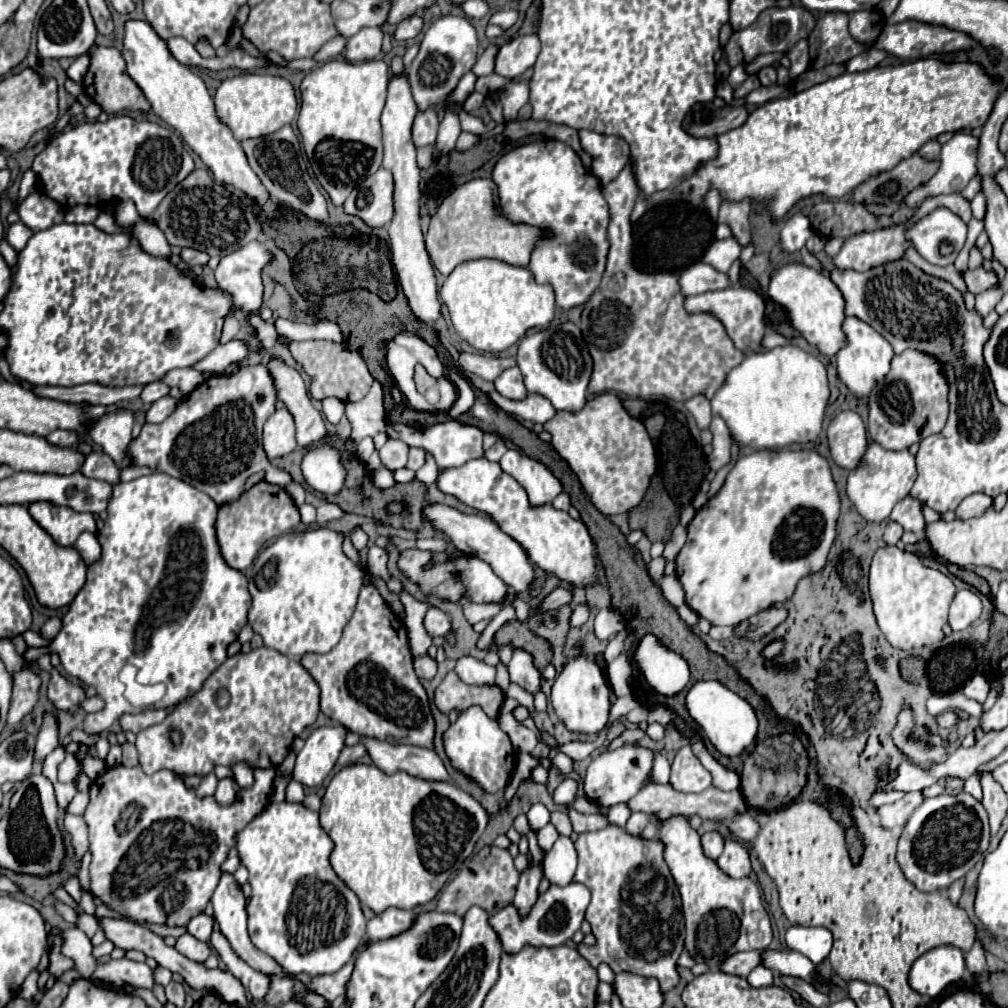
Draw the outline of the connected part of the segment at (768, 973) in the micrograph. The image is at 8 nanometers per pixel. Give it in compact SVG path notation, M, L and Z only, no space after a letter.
M767 967L753 969L753 973L749 973L747 981L753 987L769 987L769 985L773 985L773 971L767 969Z

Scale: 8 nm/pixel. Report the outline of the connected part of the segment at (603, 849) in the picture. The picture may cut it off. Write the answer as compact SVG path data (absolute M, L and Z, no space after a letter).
M609 825L593 833L579 833L575 849L579 853L575 881L591 891L585 919L597 937L593 947L577 947L577 951L593 967L607 963L615 973L629 971L641 977L655 977L663 993L671 991L679 983L677 959L683 951L685 923L681 897L663 859L665 845L637 839L625 829Z

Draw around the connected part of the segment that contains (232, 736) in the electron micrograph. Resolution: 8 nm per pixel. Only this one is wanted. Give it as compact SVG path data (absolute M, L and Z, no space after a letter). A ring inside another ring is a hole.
M269 647L253 649L249 653L237 653L227 657L227 661L221 663L209 675L209 679L195 695L177 703L161 723L137 733L135 747L139 753L139 765L149 775L161 769L169 769L179 777L183 775L205 777L213 773L217 765L233 767L237 763L245 763L251 769L279 767L287 757L287 753L291 751L293 739L299 737L309 725L313 725L317 715L319 715L319 685L299 661L289 659L283 653L277 653L275 649ZM219 689L227 689L231 697L225 709L217 705Z

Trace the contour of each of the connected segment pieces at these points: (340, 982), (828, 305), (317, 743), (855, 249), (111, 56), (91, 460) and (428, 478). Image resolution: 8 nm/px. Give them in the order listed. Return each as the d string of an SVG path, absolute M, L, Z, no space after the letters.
M353 961L343 965L337 973L313 977L313 981L309 983L309 989L317 989L317 993L321 993L323 997L329 997L329 1001L335 1001L339 995L347 991L351 973L353 973Z
M791 263L781 267L771 277L769 285L769 297L777 303L781 303L791 319L791 325L803 335L803 339L817 347L821 355L837 355L845 345L845 333L843 333L843 321L845 321L845 299L843 293L837 289L837 285L827 277L821 275L803 263Z
M343 725L315 729L297 753L293 779L307 787L321 787L345 747L345 735L347 729Z
M901 223L889 229L847 237L839 253L833 257L833 265L837 269L869 271L871 267L901 259L903 251L909 247L903 235L903 227L905 225Z
M97 47L89 53L89 69L83 79L83 91L97 103L107 115L117 115L119 111L141 111L149 113L149 101L145 101L141 89L129 81L125 73L125 61L121 61L121 51L115 47Z
M89 453L83 461L83 465L79 467L79 471L85 475L85 477L93 477L93 479L101 479L101 481L107 481L107 483L119 483L117 477L119 477L119 467L115 465L115 461L107 455L107 453Z
M427 453L426 463L416 472L415 478L422 481L428 488L436 480L438 470L435 460Z

